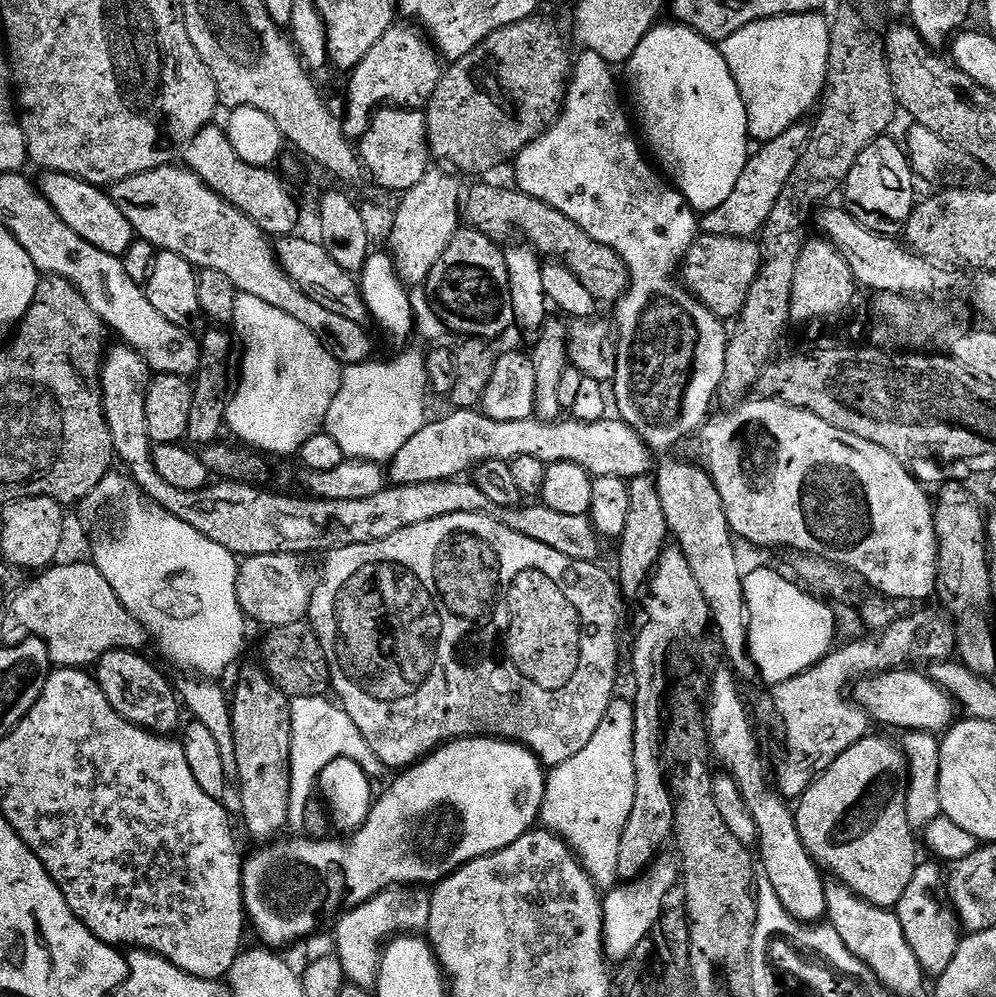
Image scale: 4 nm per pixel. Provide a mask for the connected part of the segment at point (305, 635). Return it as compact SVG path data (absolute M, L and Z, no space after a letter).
M301 622L273 628L267 633L268 637L260 644L259 663L269 678L277 684L292 700L324 696L329 691L332 679L330 666L326 662L326 654L316 637L316 631L311 623Z

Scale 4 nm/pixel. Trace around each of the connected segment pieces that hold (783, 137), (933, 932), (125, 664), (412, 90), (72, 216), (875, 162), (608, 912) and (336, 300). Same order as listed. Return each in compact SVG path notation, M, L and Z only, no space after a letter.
M801 122L790 126L786 134L778 134L778 138L761 143L760 152L753 151L749 155L742 178L738 178L738 186L734 186L730 198L726 198L726 202L722 202L722 206L713 212L703 213L703 231L710 236L755 237L770 218L770 210L774 210L778 194L782 194L786 182L790 182L790 174L794 174L794 166L798 166L798 158L802 158L811 136L811 127Z
M917 863L914 878L910 878L910 886L906 886L906 894L902 894L894 911L898 922L902 922L902 934L906 934L906 942L910 950L914 950L914 958L918 958L925 977L939 978L946 974L950 962L954 962L954 954L958 954L962 925L956 919L951 903L946 902L942 895L946 888L945 869L939 863L931 863Z
M121 648L110 650L110 654L106 654L95 664L94 675L110 706L114 706L114 710L130 723L157 734L172 734L176 727L176 731L181 727L182 704L178 699L177 689L144 654Z
M397 22L392 25L382 38L378 38L376 45L362 58L362 62L351 69L348 80L348 97L344 100L344 112L342 111L342 123L344 133L353 142L360 141L370 126L372 116L381 108L414 108L417 110L427 109L434 90L438 90L438 82L442 75L442 57L430 43L427 35L419 27L409 26L407 23Z
M44 172L41 177L38 187L46 202L54 206L58 218L62 218L62 222L66 222L66 226L70 226L70 230L74 230L78 238L86 238L90 246L98 246L98 250L111 256L122 258L130 250L134 239L130 222L126 214L122 214L122 210L114 206L111 195L103 187L88 184L85 180L61 172Z
M888 134L880 136L870 146L866 146L862 154L858 154L858 162L854 162L850 174L844 180L842 204L855 220L862 222L862 226L871 232L899 237L908 225L912 209L918 203L917 177L907 151L901 145L899 148L890 137Z
M657 857L643 875L632 881L619 883L609 889L602 900L605 959L612 964L624 963L633 950L647 941L646 937L657 927L664 912L664 900L680 878L679 863L672 857Z
M301 234L282 236L275 241L276 260L280 264L280 269L295 282L314 302L322 302L326 310L334 310L334 314L339 314L342 318L350 318L350 322L367 325L370 317L368 307L364 301L364 295L360 289L360 281L353 273L342 270L324 245L315 239L307 240Z

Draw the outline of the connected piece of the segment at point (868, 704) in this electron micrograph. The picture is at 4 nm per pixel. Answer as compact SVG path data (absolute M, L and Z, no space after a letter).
M905 666L899 670L890 672L877 672L875 676L865 676L854 684L854 699L858 707L863 708L868 713L869 721L885 724L888 728L900 728L901 733L905 732L930 732L933 734L943 734L952 727L954 715L954 704L947 692L943 688L933 683L929 675L922 676L921 671L913 670Z

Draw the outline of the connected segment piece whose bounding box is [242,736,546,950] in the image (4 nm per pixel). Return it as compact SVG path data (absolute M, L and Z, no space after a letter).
M478 736L467 740L454 740L439 748L435 752L424 757L423 760L403 769L400 776L384 793L377 795L372 801L372 809L364 819L361 828L349 837L342 840L300 840L304 838L292 838L296 840L277 839L275 842L265 843L252 857L243 861L244 870L244 910L247 923L256 931L256 936L261 945L273 950L284 950L287 944L296 944L304 940L316 928L316 923L324 916L324 911L331 902L334 907L343 909L345 906L365 904L368 900L374 899L380 892L401 886L435 886L448 877L451 872L457 872L463 864L470 863L474 858L485 856L491 852L502 850L518 838L522 838L527 832L533 831L540 815L542 798L544 797L544 781L546 779L545 769L542 767L539 758L529 748L523 748L521 744L510 740L498 740L486 736Z

